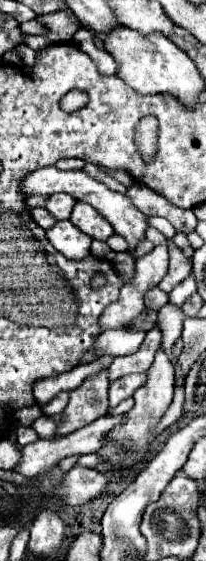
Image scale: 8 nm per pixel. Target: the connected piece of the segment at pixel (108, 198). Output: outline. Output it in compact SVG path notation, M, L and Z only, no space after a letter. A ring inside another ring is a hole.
M43 167L41 171L33 171L33 175L27 175L25 183L21 183L21 187L25 187L25 193L29 195L53 195L53 193L69 193L73 195L77 201L85 201L89 205L93 205L97 211L101 211L101 215L113 225L115 233L123 235L129 241L129 251L135 249L137 241L143 239L145 229L147 229L147 219L145 215L141 215L141 211L129 201L127 195L111 191L107 185L103 185L101 181L93 179L91 175L87 175L85 171L59 171L57 167Z

